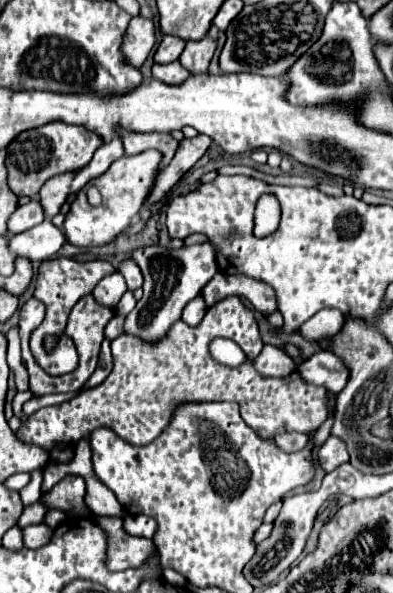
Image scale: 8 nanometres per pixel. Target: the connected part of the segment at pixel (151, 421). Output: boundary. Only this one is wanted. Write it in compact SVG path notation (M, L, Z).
M226 297L214 303L212 307L208 307L202 323L196 327L190 327L184 321L172 325L170 333L160 341L160 345L150 347L148 343L142 343L142 339L136 339L124 333L112 341L114 369L106 377L106 383L92 389L84 389L82 393L78 393L74 399L66 403L40 409L38 413L26 417L22 427L16 431L16 437L22 439L24 443L34 443L50 451L58 445L76 445L80 439L90 437L92 431L98 427L110 427L120 439L132 445L146 445L146 443L152 443L170 425L170 419L180 405L204 403L204 401L238 403L242 419L262 439L274 439L278 433L290 433L290 431L314 433L316 429L320 429L320 425L328 419L328 391L324 387L314 387L304 383L296 371L286 379L272 379L272 377L262 377L250 363L244 363L242 367L236 367L236 369L218 365L216 361L210 359L210 353L208 353L208 343L216 337L228 337L236 341L250 359L254 359L262 349L262 339L260 339L260 331L254 321L254 315L248 307L242 305L238 297Z

